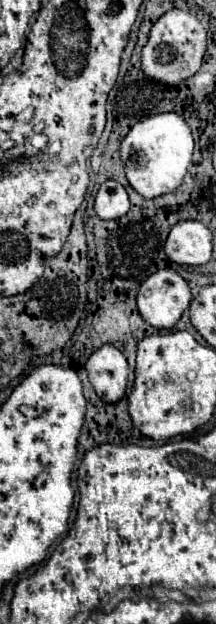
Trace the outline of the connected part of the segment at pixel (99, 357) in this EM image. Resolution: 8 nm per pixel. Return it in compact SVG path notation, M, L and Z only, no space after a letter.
M102 345L88 357L86 371L96 395L104 403L116 403L124 397L128 363L120 349L114 345Z

